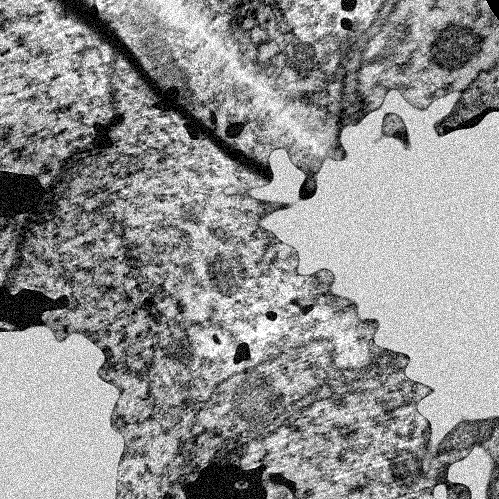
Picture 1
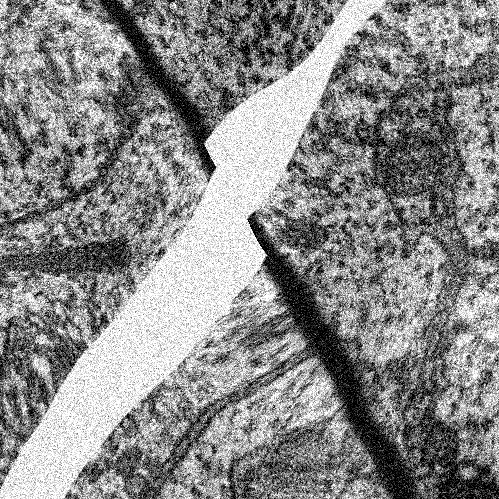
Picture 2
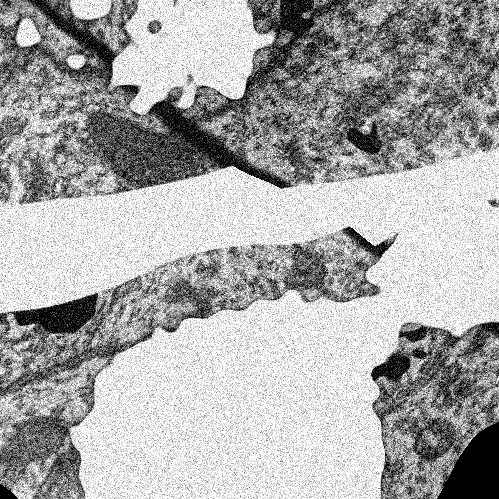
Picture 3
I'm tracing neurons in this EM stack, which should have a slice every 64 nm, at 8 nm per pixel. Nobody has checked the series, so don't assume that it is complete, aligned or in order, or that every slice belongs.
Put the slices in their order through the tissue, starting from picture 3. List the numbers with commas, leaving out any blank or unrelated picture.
3, 2, 1

